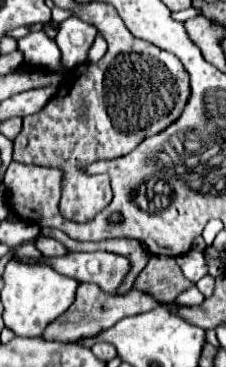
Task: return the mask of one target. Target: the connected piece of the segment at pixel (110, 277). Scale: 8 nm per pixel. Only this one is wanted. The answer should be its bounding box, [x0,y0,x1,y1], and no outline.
[45,252,129,294]

